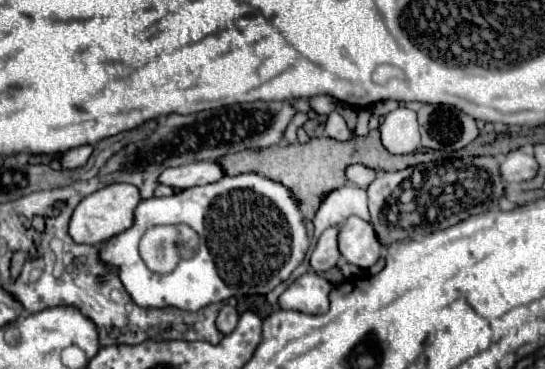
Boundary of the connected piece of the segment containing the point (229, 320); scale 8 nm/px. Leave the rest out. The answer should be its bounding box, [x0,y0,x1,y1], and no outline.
[216,304,238,334]

